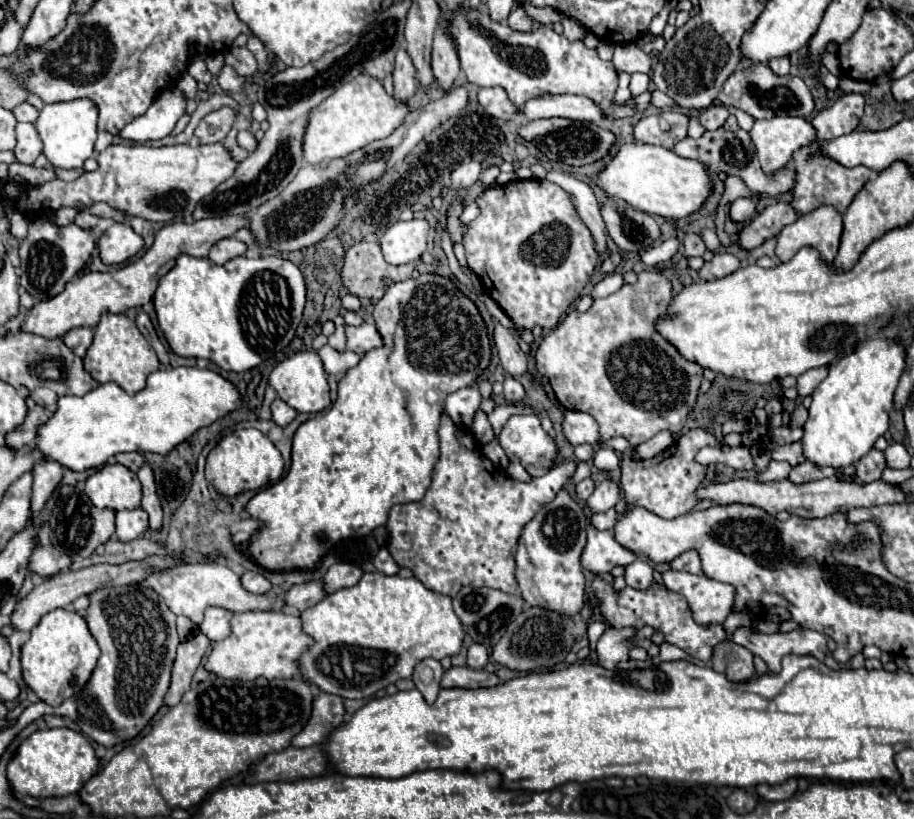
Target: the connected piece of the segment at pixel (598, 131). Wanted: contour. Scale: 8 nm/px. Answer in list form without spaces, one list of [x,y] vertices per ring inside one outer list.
[[[568,118],[534,120],[526,126],[522,126],[518,134],[524,140],[532,142],[550,160],[556,160],[556,162],[560,160],[562,164],[568,164],[568,166],[586,166],[586,164],[598,162],[604,156],[608,156],[608,150],[616,142],[616,136],[602,126],[598,126],[594,122],[576,122],[576,120],[568,120]]]

